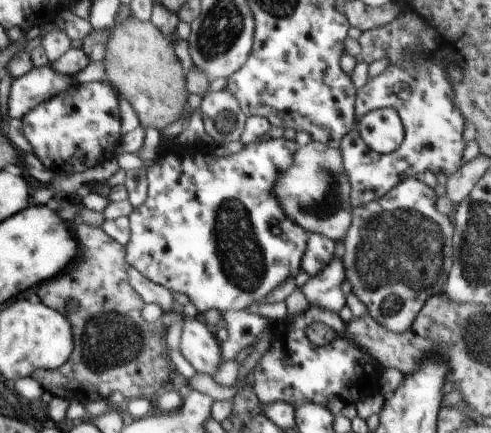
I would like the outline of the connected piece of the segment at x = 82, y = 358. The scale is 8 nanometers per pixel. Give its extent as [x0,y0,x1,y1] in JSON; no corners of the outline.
[32,224,184,404]

